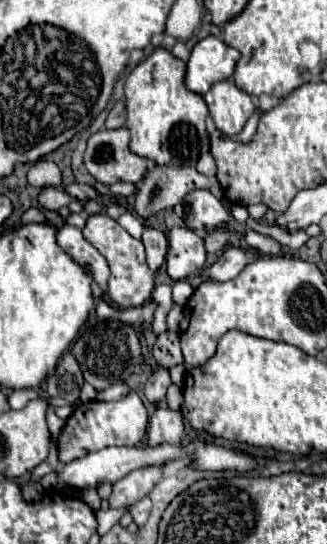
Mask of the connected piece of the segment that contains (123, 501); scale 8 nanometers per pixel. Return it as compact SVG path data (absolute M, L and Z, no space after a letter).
M146 467L146 469L136 469L128 473L124 479L116 481L112 487L112 495L108 499L112 509L122 509L130 507L142 497L150 493L150 489L160 481L162 477L162 467Z

